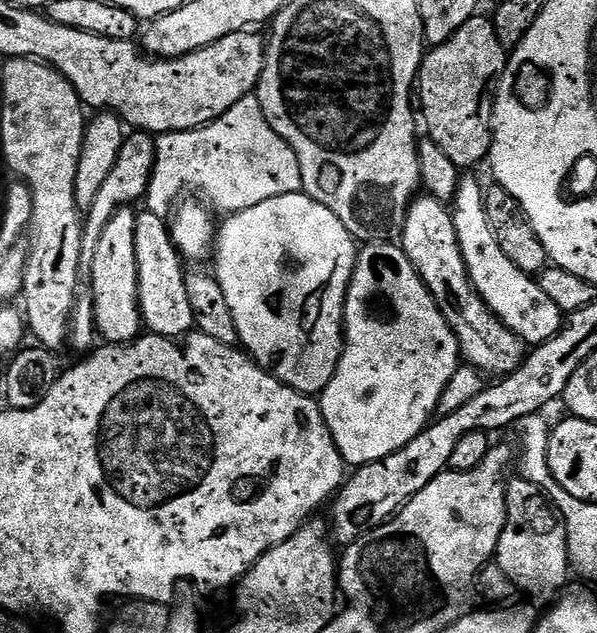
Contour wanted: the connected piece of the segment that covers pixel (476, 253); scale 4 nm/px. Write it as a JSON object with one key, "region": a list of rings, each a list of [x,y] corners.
{"region":[[[469,176],[462,177],[451,209],[455,236],[459,236],[459,248],[467,264],[469,279],[487,308],[530,347],[540,346],[542,342],[554,338],[563,325],[562,312],[543,292],[543,288],[539,288],[536,277],[524,274],[518,266],[511,264],[503,248],[499,248],[499,240],[495,240],[495,232],[487,220],[483,186]]]}

